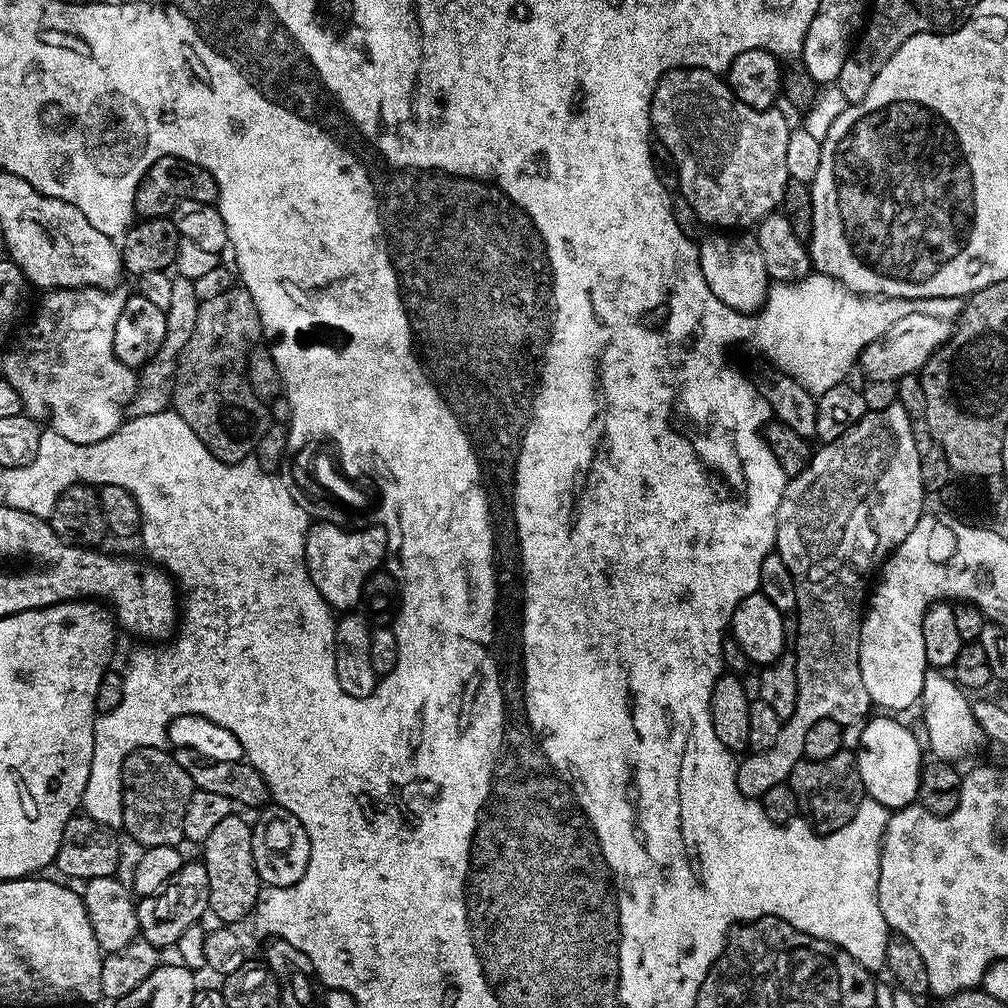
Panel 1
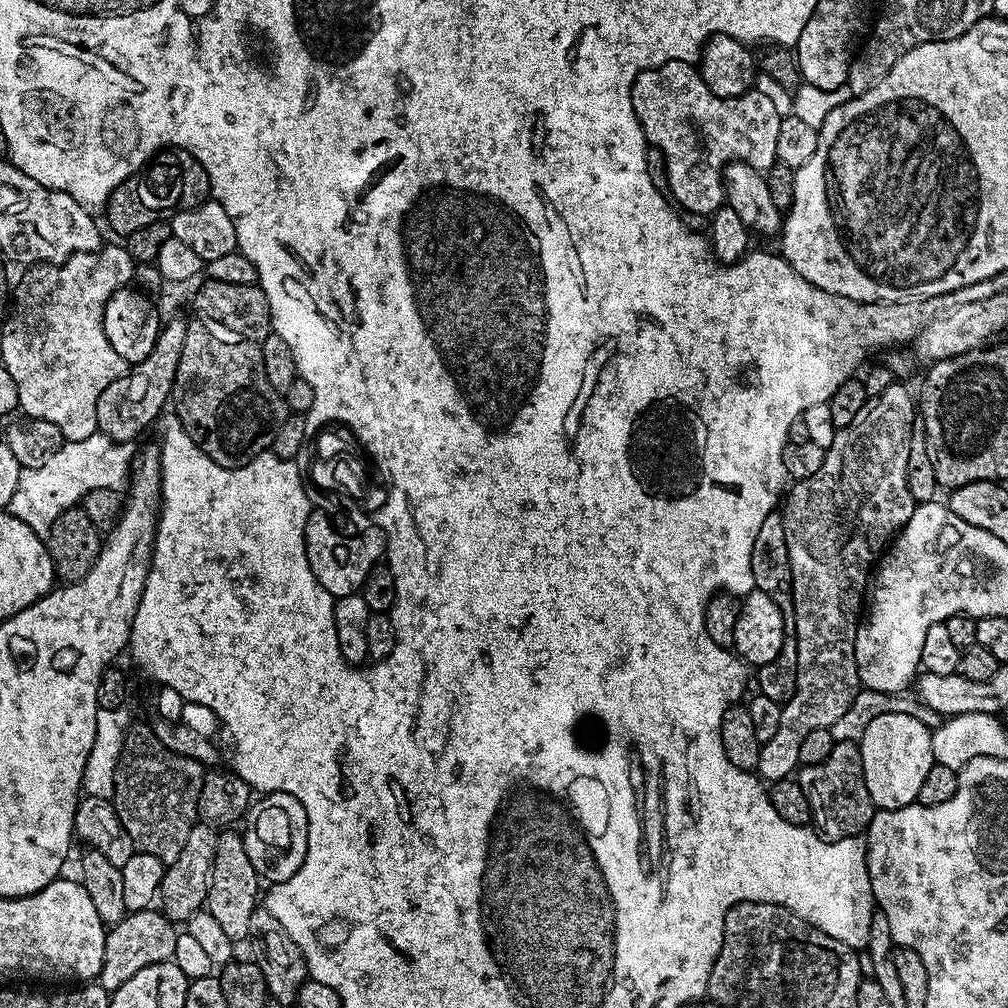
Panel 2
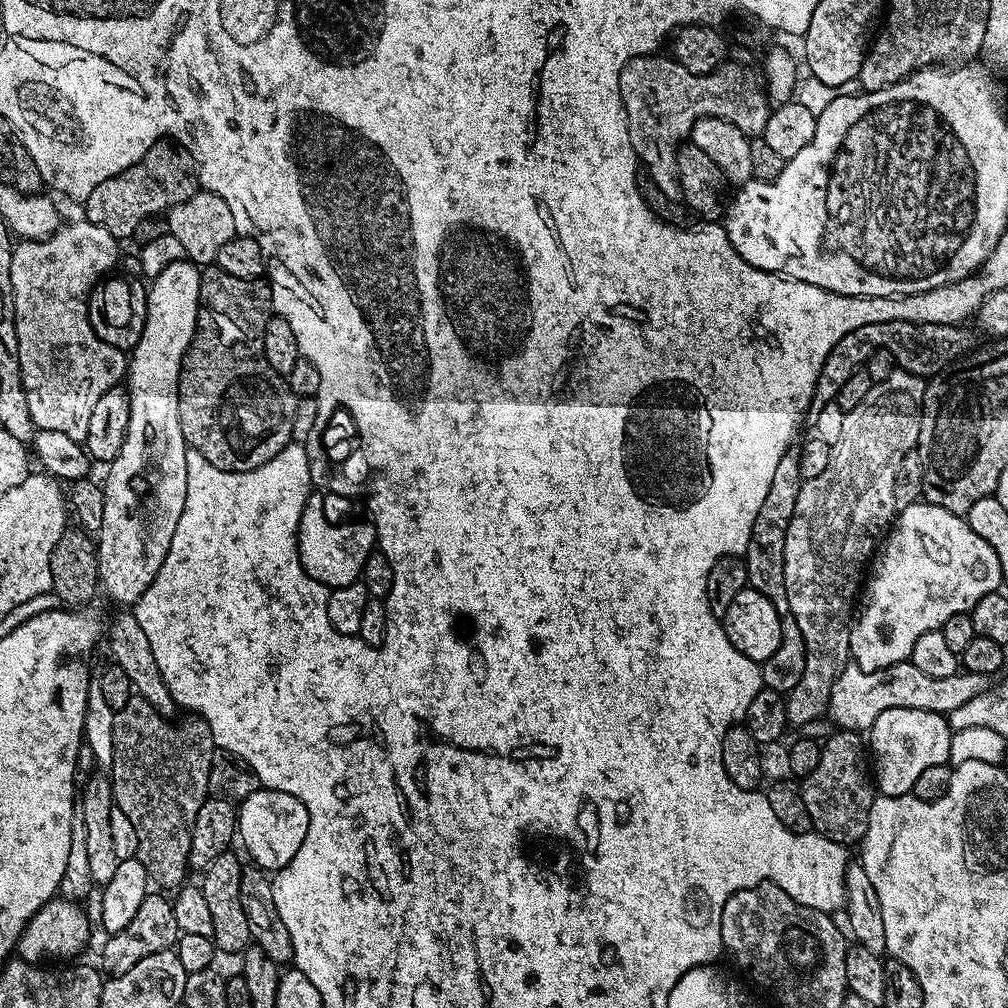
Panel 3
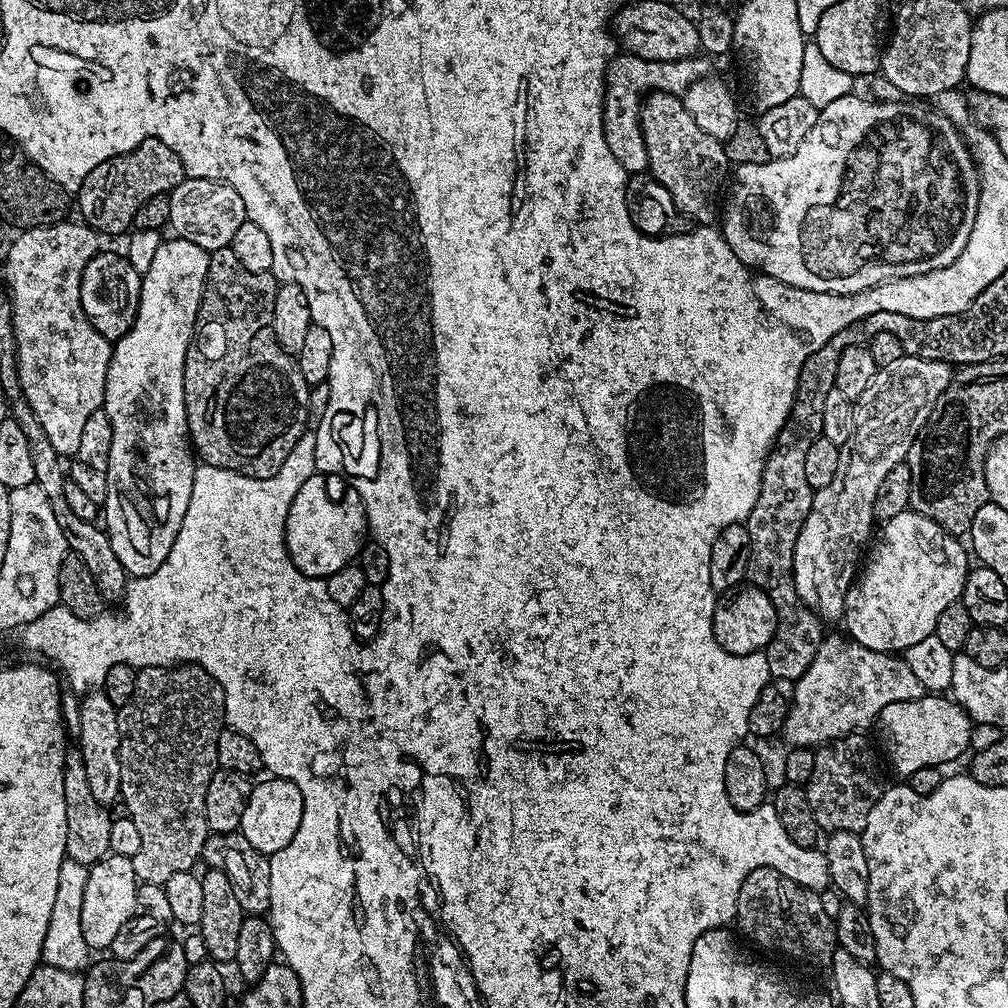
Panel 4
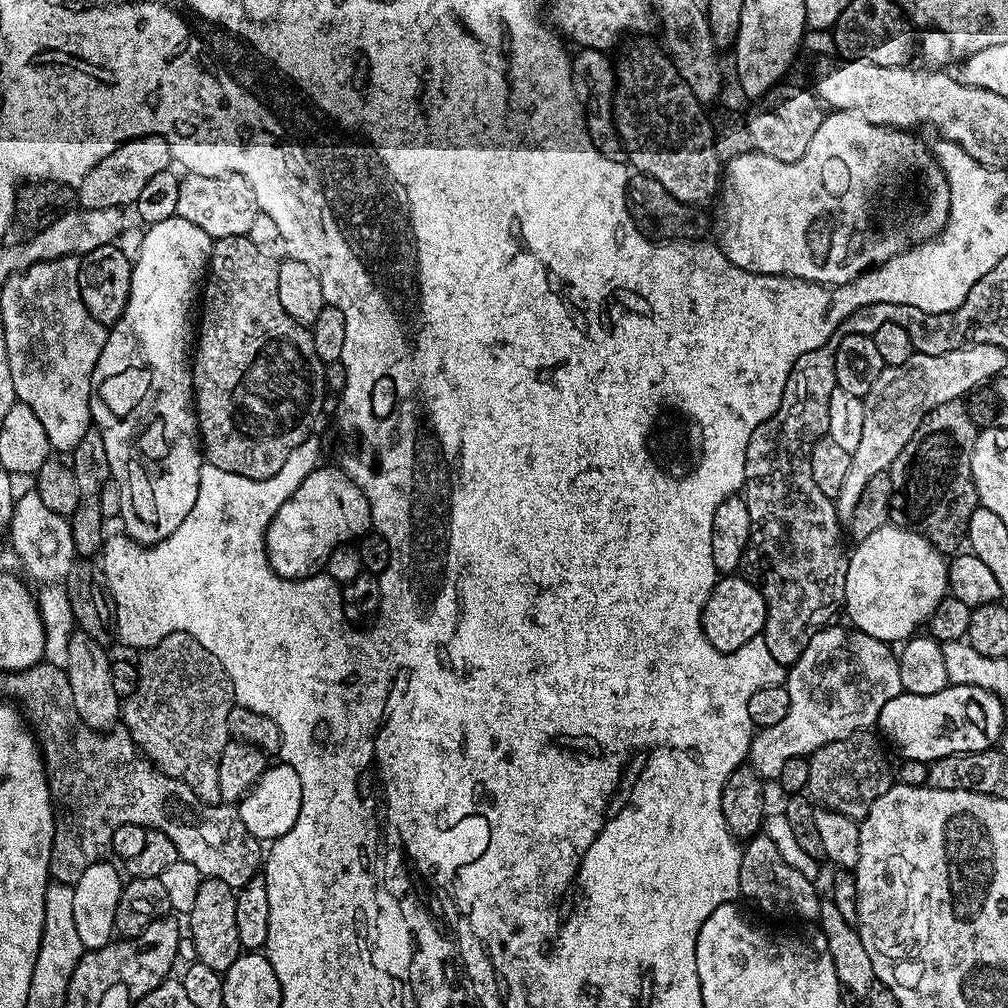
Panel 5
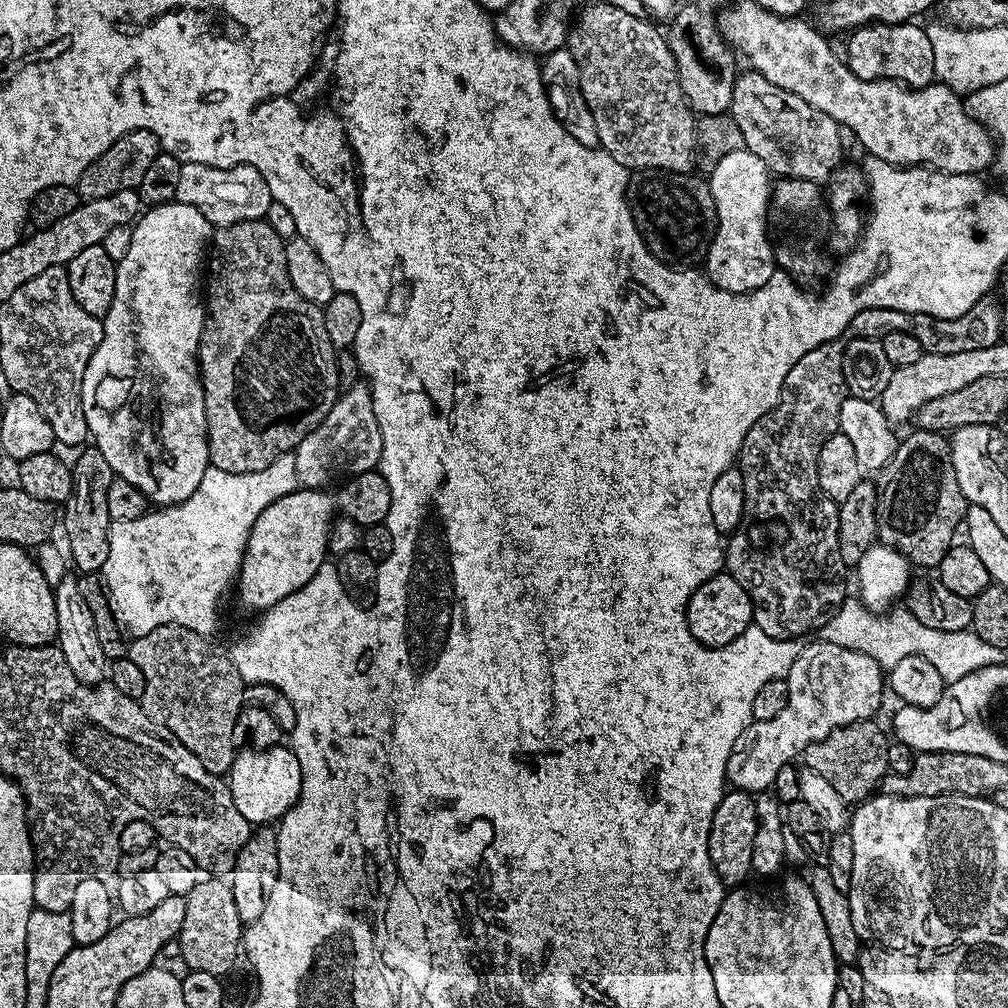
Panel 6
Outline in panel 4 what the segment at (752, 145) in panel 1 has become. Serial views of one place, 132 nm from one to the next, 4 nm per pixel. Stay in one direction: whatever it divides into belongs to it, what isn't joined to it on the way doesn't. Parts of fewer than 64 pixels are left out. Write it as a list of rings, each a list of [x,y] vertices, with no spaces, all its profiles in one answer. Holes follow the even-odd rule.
[[[617,54],[608,63],[604,75],[604,109],[602,110],[602,126],[606,134],[606,146],[610,146],[610,154],[618,158],[618,162],[629,174],[648,172],[648,155],[646,142],[640,129],[640,106],[650,92],[671,92],[682,94],[694,81],[707,77],[708,64],[701,58],[675,60],[674,62],[654,62],[646,58],[638,58],[627,54]]]

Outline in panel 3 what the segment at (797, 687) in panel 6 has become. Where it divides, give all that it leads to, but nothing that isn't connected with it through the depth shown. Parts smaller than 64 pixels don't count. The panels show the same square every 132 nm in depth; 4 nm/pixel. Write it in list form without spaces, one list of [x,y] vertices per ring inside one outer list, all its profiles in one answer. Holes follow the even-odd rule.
[[[850,662],[834,682],[827,715],[832,716],[837,729],[863,733],[871,729],[872,723],[878,718],[878,714],[882,714],[882,710],[909,708],[947,714],[958,710],[958,706],[970,702],[970,698],[982,694],[988,687],[989,677],[973,672],[961,671],[950,678],[930,678],[930,674],[922,674],[922,670],[918,670],[918,666],[910,662],[892,664],[888,668],[873,672],[862,670]]]

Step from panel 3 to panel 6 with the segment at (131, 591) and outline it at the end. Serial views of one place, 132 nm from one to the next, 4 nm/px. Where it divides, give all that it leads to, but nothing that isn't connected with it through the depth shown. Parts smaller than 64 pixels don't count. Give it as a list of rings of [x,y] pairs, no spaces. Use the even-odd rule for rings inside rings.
[[[179,202],[171,204],[153,204],[135,221],[132,237],[130,238],[130,250],[126,250],[126,258],[122,258],[116,265],[116,285],[114,286],[114,302],[110,302],[110,310],[102,318],[104,333],[102,334],[102,342],[98,346],[98,350],[94,350],[94,354],[90,358],[90,362],[86,366],[86,374],[82,374],[82,414],[86,414],[86,426],[88,427],[89,437],[94,441],[94,447],[102,450],[102,455],[106,457],[106,462],[110,462],[113,473],[119,479],[130,482],[130,486],[138,486],[138,490],[142,490],[142,494],[156,506],[167,506],[169,504],[181,504],[186,498],[190,498],[190,494],[194,494],[194,490],[198,490],[198,484],[202,482],[202,474],[206,474],[206,470],[210,467],[208,459],[208,423],[206,422],[206,402],[204,401],[204,384],[200,380],[200,339],[202,338],[202,330],[204,329],[204,313],[205,305],[202,303],[202,292],[196,289],[196,283],[201,283],[202,272],[200,276],[200,259],[205,259],[206,249],[209,247],[212,239],[214,225],[210,223],[202,214],[202,210],[194,210],[194,206],[186,206]]]

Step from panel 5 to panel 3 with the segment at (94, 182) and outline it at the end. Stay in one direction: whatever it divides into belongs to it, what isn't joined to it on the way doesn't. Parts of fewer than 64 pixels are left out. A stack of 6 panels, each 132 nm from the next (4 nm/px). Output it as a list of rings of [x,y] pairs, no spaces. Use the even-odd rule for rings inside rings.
[[[165,138],[148,151],[134,166],[114,174],[114,178],[106,178],[102,186],[94,186],[87,200],[83,201],[83,219],[92,224],[102,226],[102,230],[110,230],[117,241],[135,237],[138,222],[151,216],[167,213],[169,208],[186,202],[198,191],[198,173],[192,155],[184,149],[183,144]]]

